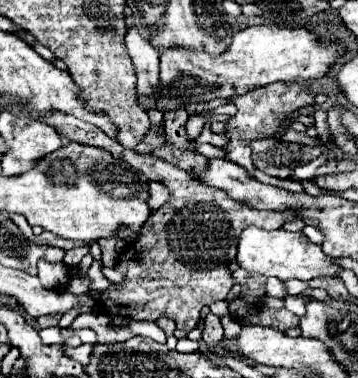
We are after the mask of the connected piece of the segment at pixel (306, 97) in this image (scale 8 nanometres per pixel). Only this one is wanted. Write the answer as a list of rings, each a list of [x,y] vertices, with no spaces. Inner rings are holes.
[[[271,82],[271,84],[267,84],[259,90],[253,90],[245,96],[233,98],[233,104],[237,106],[237,116],[233,116],[227,122],[227,136],[231,140],[225,146],[225,152],[227,152],[229,160],[241,164],[243,168],[247,168],[247,172],[253,172],[255,166],[251,162],[249,140],[273,136],[277,132],[279,124],[283,124],[297,110],[301,110],[305,106],[313,106],[315,100],[313,100],[313,92],[307,84],[301,84],[301,82]]]

